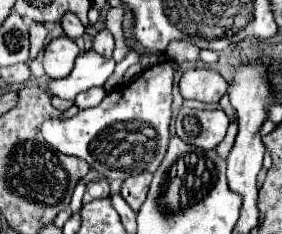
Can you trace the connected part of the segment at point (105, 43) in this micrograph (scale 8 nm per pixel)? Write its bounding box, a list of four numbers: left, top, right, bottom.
[92,29,114,57]

